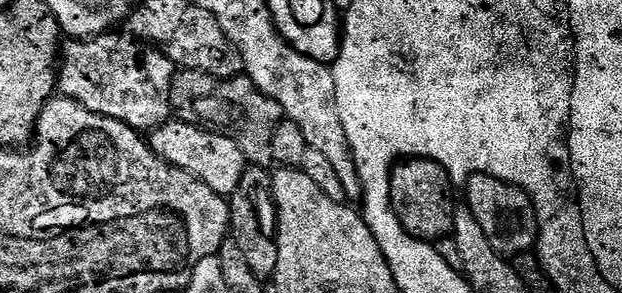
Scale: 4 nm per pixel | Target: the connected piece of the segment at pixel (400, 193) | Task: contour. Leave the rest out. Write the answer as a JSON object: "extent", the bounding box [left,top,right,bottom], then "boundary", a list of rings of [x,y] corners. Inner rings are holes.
{"extent":[386,157,458,241],"boundary":[[[415,157],[397,162],[386,189],[392,198],[392,210],[409,236],[417,235],[420,241],[439,241],[453,234],[458,204],[452,196],[454,184],[442,165]]]}

